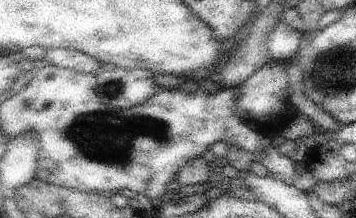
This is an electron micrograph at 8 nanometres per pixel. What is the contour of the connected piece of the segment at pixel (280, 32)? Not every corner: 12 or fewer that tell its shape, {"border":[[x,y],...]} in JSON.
{"border":[[280,18],[270,32],[272,62],[290,64],[304,44],[300,34]]}

